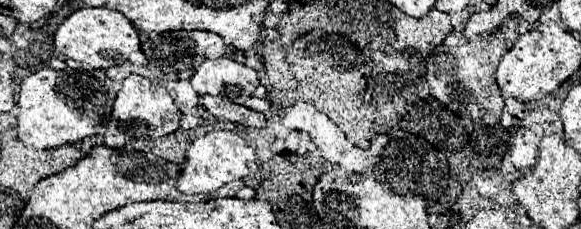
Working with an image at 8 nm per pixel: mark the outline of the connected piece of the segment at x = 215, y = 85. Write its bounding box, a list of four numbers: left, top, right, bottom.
[189,58,259,104]

